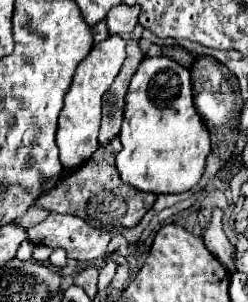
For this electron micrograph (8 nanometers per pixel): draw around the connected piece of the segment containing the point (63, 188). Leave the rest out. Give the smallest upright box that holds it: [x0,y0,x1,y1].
[36,137,156,231]

